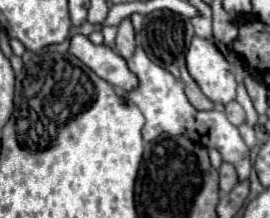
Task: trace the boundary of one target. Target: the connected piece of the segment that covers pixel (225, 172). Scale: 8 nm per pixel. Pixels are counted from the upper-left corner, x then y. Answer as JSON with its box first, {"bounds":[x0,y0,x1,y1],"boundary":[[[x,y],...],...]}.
{"bounds":[218,162,238,194],"boundary":[[[224,162],[218,172],[220,172],[220,192],[226,194],[226,192],[230,192],[238,184],[238,174],[236,174],[234,166],[228,164],[228,162]]]}

